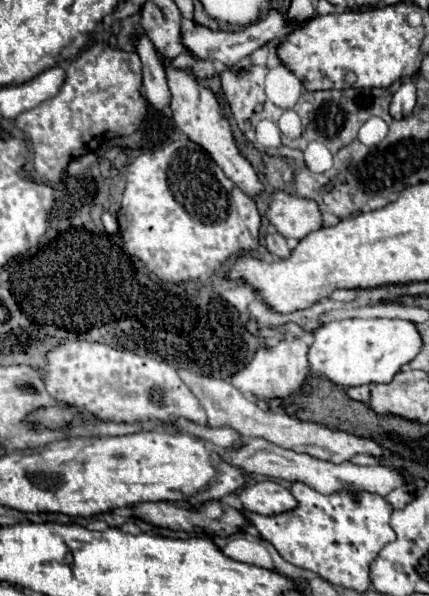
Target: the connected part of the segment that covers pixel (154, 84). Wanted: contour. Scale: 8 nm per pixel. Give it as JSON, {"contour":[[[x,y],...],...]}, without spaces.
{"contour":[[[140,36],[134,40],[136,52],[142,60],[142,76],[144,76],[144,96],[146,100],[162,110],[170,104],[170,90],[166,84],[166,72],[164,72],[164,64],[156,54],[154,44],[148,40],[148,36]]]}

